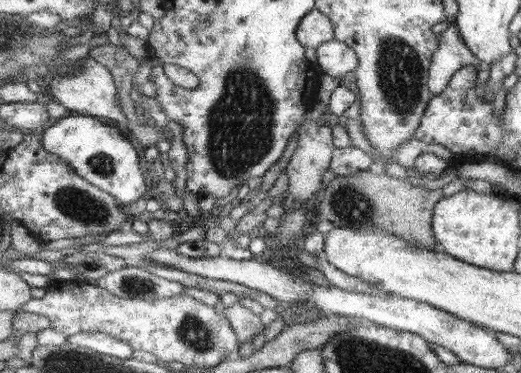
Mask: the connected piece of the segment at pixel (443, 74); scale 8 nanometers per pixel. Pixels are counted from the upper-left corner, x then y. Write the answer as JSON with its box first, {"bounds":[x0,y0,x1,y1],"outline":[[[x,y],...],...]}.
{"bounds":[428,24,481,95],"outline":[[[450,24],[439,38],[439,47],[432,55],[428,86],[433,95],[439,95],[448,88],[451,79],[467,66],[479,67],[481,60],[467,47],[459,33],[459,28]]]}

